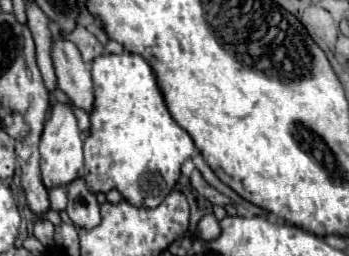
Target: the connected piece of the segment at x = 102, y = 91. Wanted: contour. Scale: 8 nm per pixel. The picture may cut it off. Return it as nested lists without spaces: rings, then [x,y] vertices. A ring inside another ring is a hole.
[[[131,52],[97,56],[91,72],[95,110],[91,136],[85,140],[83,176],[93,192],[117,188],[133,206],[155,208],[179,180],[179,168],[195,148],[193,140],[169,114],[155,72],[143,56]]]

